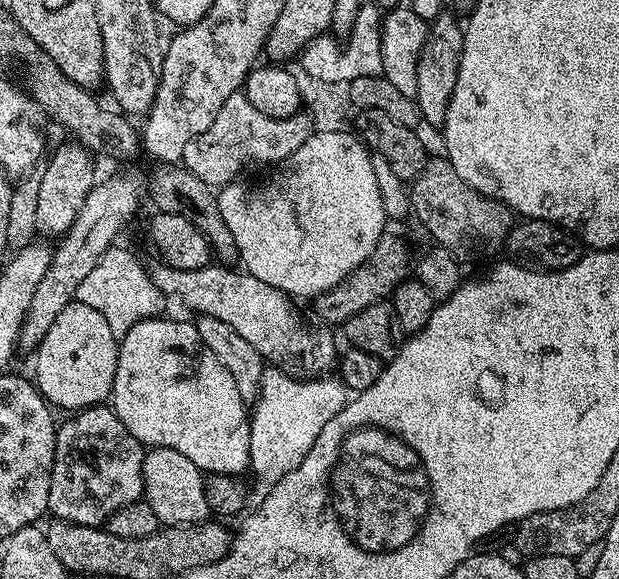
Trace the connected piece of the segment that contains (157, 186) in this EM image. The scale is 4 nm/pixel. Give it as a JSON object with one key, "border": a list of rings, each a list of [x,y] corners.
{"border":[[[159,164],[156,169],[151,176],[151,184],[149,180],[149,196],[151,192],[151,200],[156,204],[154,207],[160,212],[177,214],[181,218],[193,222],[193,226],[197,226],[199,233],[211,241],[214,255],[218,259],[220,256],[223,259],[220,261],[224,265],[234,265],[239,260],[239,247],[235,244],[229,227],[225,226],[225,221],[221,218],[216,189],[212,185],[201,182],[201,178],[197,178],[197,174],[193,174],[185,167]]]}

